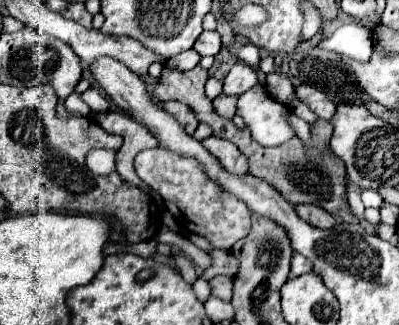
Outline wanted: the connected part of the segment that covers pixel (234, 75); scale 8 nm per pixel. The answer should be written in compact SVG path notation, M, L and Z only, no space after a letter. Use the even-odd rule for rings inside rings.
M237 62L223 80L223 94L243 94L255 84L259 84L257 72L251 66Z

